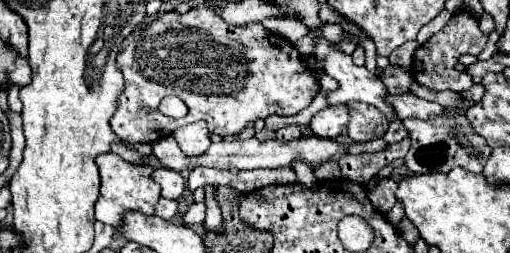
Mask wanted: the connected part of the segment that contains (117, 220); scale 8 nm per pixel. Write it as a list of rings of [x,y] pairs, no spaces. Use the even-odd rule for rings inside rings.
[[[105,153],[97,157],[99,173],[101,173],[101,193],[95,203],[95,219],[107,223],[111,227],[123,225],[125,213],[139,211],[143,215],[155,215],[155,205],[161,197],[161,187],[151,177],[151,167],[131,165],[113,153]]]

